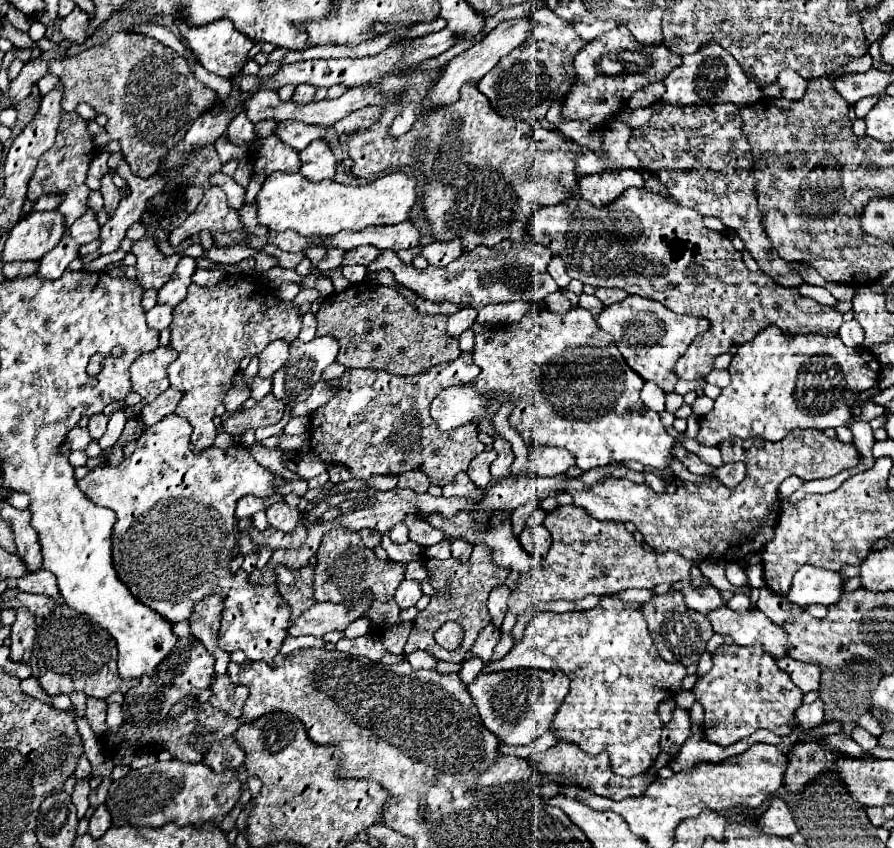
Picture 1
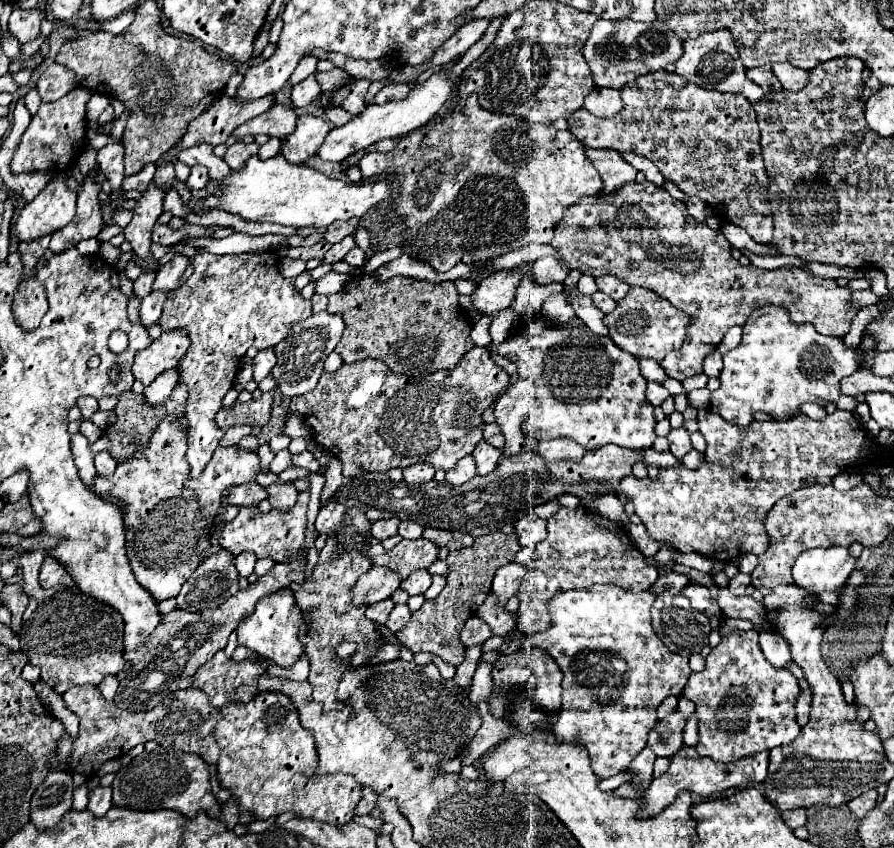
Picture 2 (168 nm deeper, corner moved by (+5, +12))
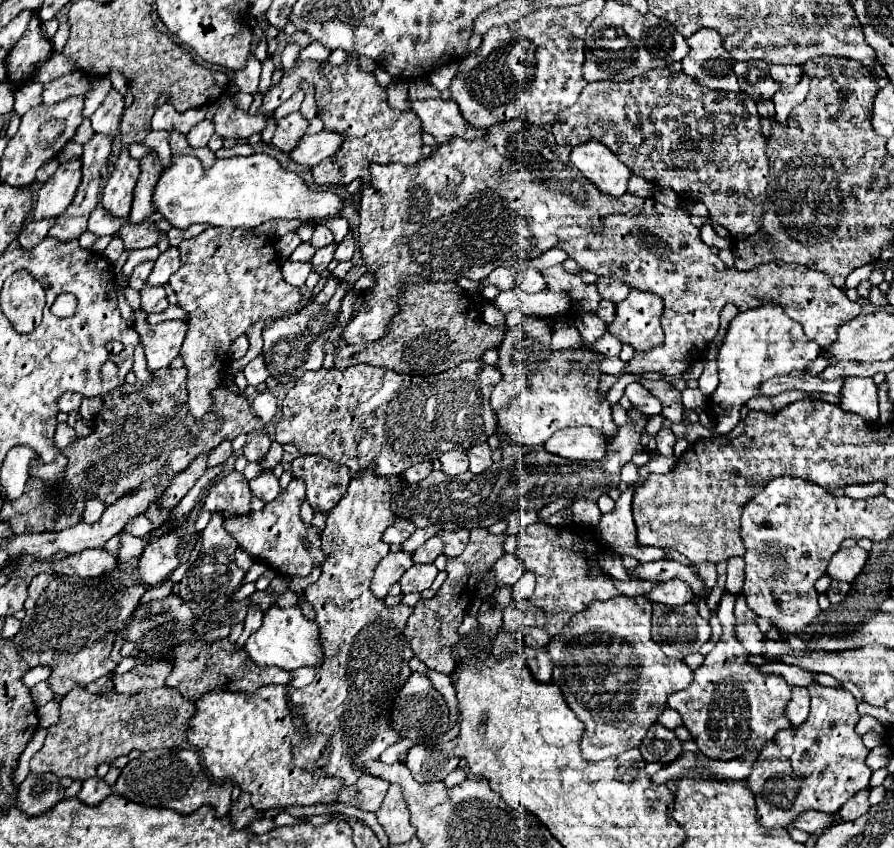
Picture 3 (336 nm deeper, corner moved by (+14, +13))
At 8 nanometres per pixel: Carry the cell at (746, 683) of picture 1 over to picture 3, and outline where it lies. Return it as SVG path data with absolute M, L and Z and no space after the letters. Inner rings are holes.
M726 625L722 639L706 655L704 665L694 671L694 681L688 689L670 695L668 705L682 715L684 727L708 759L732 761L752 749L760 751L780 729L790 727L784 715L788 699L790 685L784 677L762 675L756 665L750 665L736 641L734 625Z

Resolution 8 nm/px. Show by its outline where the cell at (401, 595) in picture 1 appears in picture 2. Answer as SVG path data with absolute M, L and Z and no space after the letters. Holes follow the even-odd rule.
M415 570L401 582L401 590L405 590L409 596L423 594L429 586L431 586L431 574L427 570Z

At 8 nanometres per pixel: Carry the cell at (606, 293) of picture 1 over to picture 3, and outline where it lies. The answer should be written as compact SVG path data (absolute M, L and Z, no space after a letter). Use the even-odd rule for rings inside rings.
M600 277L596 285L598 285L598 293L600 293L604 299L612 301L612 303L624 301L624 299L628 297L628 293L630 293L630 289L628 289L622 281L610 279L610 277Z

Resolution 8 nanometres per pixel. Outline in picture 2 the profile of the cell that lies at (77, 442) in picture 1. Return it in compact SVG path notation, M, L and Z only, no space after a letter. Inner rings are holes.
M81 420L81 426L79 426L79 434L83 434L91 444L101 436L101 430L91 422L91 420Z

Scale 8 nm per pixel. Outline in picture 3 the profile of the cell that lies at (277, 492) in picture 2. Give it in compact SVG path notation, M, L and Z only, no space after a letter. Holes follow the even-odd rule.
M272 471L260 473L258 477L254 477L254 479L250 481L250 489L252 489L252 493L254 493L256 497L260 497L264 503L274 501L274 499L278 497L278 493L280 493L278 479L274 477Z

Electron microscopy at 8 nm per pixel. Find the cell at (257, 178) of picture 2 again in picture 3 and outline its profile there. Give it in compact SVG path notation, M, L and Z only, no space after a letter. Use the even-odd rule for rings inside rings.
M266 153L216 159L210 169L204 169L200 161L190 155L172 157L154 187L152 199L162 219L178 229L186 229L194 223L238 229L258 227L272 219L322 221L336 217L342 209L342 199L336 193L310 189L296 173L282 169L280 163Z

